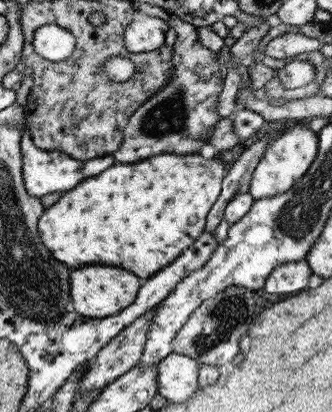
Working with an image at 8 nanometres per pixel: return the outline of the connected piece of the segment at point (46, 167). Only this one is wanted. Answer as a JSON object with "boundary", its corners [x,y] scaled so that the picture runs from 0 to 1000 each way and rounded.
{"boundary":[[[78,301],[66,316],[60,362],[66,369],[66,430],[75,461],[93,476],[111,478],[127,478],[157,466],[193,468],[211,464],[256,432],[292,427],[346,393],[340,374],[286,381],[274,388],[226,388],[181,364],[133,367],[102,352]]]}

